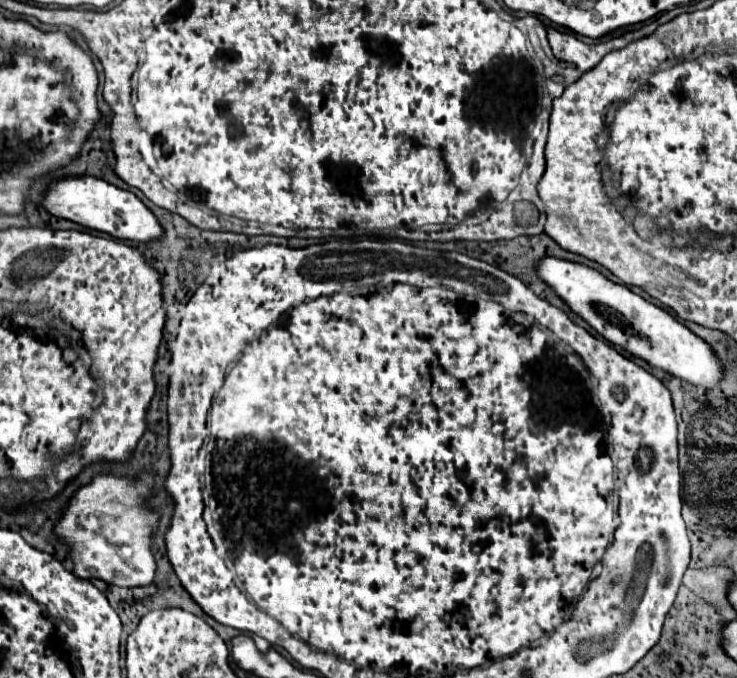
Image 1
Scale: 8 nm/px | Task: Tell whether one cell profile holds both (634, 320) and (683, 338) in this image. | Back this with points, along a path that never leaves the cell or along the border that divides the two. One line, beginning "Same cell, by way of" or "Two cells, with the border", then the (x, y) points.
Same cell, by way of (657, 324)

